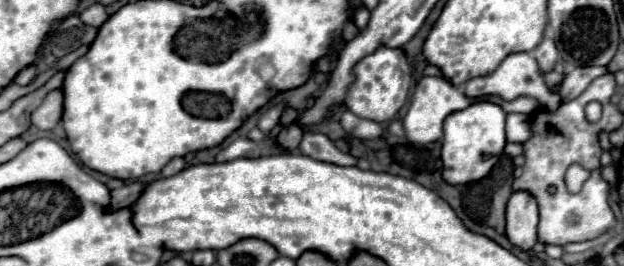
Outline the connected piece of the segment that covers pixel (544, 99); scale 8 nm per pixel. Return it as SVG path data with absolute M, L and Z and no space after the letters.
M513 53L509 55L499 67L495 73L487 75L487 77L475 77L475 79L469 79L465 85L463 85L463 93L469 97L469 99L479 99L479 97L485 97L485 95L497 95L501 97L503 101L513 101L521 95L529 95L529 97L535 97L543 109L557 109L559 103L561 103L561 97L551 93L549 87L545 85L545 79L543 79L543 73L535 61L535 57L531 53Z

